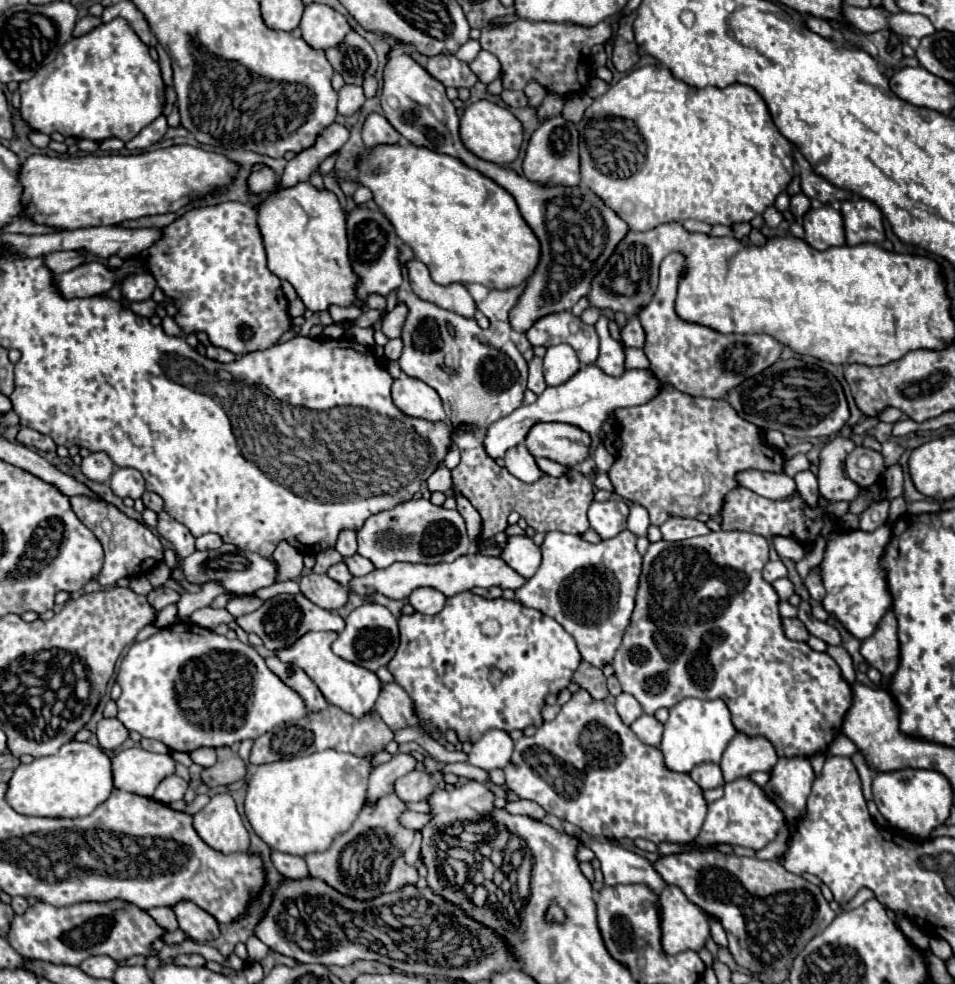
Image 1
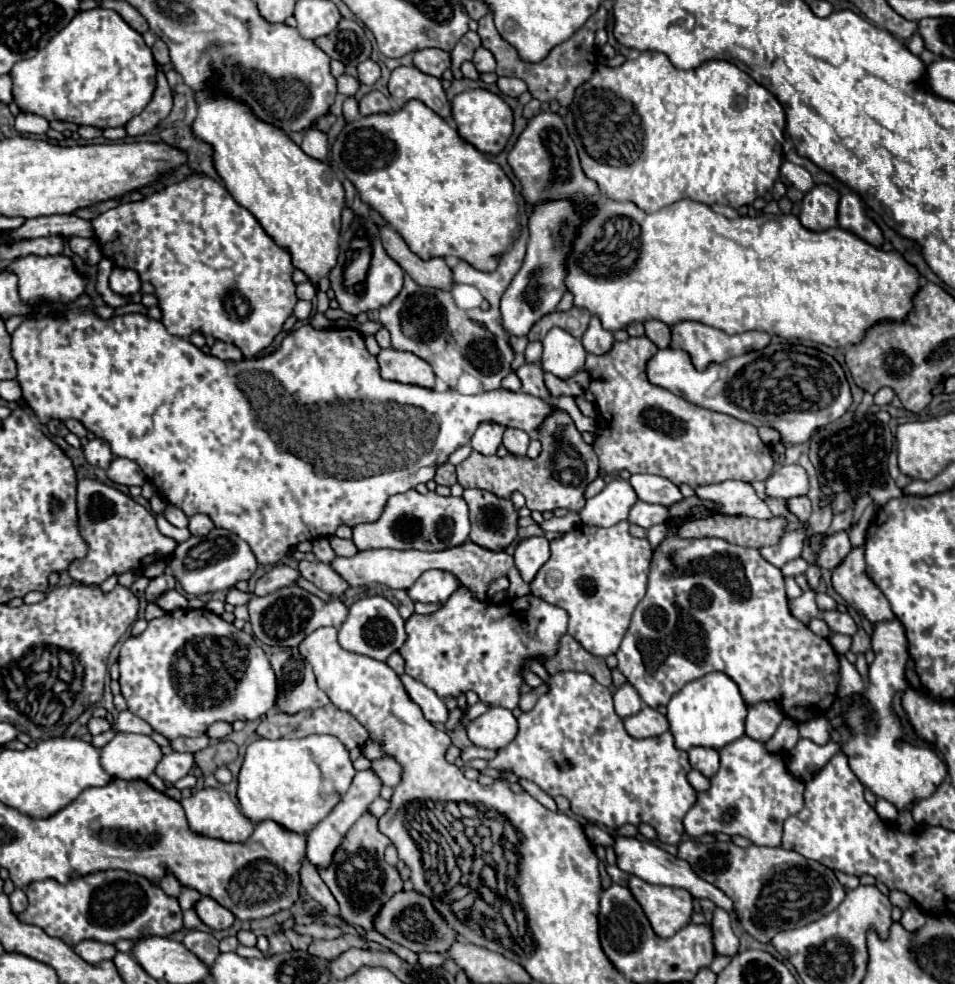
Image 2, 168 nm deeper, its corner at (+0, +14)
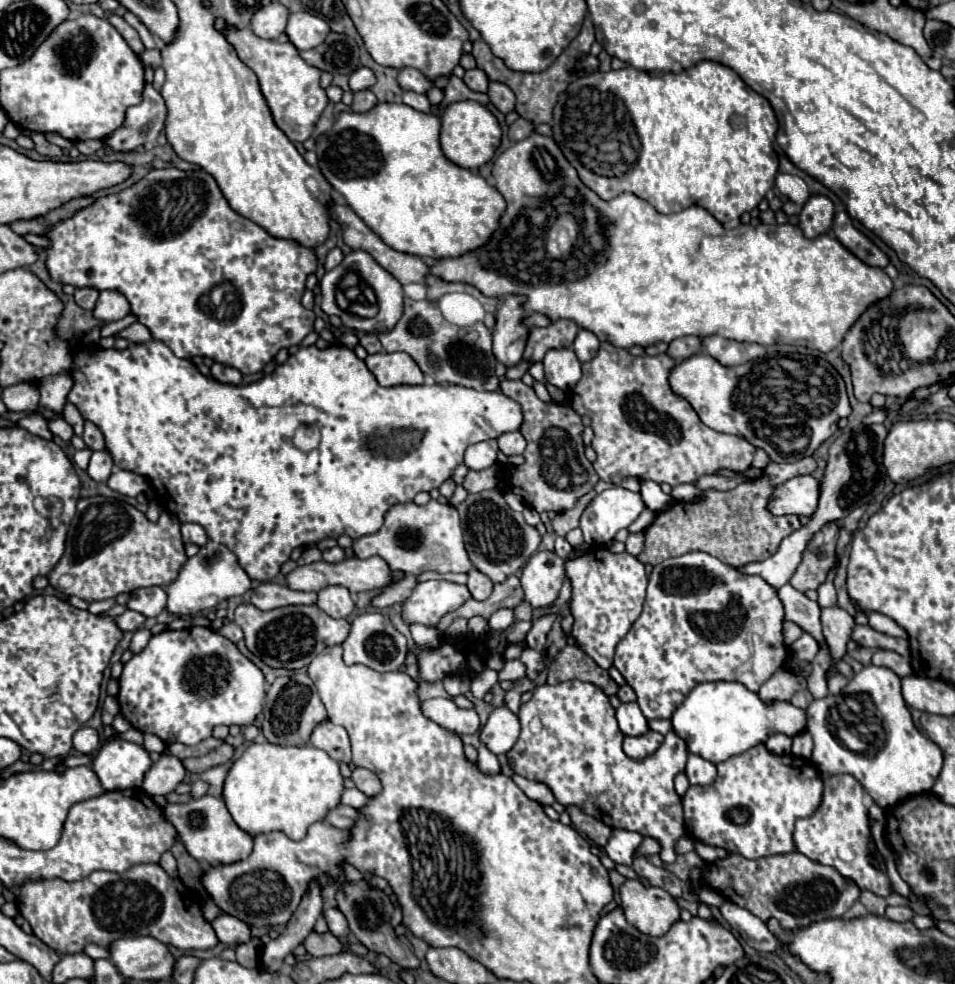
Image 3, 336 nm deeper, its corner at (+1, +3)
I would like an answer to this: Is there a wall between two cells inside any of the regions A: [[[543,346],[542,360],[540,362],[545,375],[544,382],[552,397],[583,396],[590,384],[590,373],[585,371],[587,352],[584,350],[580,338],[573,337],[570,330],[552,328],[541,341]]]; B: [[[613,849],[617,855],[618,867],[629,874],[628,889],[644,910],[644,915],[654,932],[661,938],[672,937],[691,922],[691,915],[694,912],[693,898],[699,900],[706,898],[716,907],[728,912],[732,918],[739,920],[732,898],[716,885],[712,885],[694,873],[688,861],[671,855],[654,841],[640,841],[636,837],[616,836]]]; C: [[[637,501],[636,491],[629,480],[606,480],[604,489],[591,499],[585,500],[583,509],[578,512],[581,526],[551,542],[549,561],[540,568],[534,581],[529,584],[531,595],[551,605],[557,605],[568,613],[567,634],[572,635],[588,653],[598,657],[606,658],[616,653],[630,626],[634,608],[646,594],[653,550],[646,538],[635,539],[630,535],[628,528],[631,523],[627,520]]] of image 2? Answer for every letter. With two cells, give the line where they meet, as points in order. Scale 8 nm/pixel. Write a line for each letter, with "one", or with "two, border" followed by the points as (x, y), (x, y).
A: two, border (584, 370), (582, 369), (574, 376), (568, 378), (560, 378), (551, 372), (545, 372)
B: two, border (629, 876), (635, 875), (647, 882), (685, 888), (693, 897)
C: two, border (626, 520), (624, 519), (606, 527), (582, 524)

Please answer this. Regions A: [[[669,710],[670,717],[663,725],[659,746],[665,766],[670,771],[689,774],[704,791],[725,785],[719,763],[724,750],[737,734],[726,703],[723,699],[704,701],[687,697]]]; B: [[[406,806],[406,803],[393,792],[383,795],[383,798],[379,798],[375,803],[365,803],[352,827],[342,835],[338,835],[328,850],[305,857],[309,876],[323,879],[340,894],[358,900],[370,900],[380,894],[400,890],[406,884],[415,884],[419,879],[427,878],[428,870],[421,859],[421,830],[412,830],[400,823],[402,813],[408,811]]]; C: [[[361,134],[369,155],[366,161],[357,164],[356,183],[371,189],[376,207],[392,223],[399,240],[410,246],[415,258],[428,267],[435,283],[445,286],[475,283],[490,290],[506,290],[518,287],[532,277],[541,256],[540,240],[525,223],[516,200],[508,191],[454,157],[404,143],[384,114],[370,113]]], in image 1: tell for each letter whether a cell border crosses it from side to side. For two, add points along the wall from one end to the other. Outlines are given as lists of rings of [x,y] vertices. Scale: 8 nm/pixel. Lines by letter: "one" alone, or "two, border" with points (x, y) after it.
A: two, border (718, 764), (716, 762), (702, 762), (697, 764), (689, 774)
B: two, border (414, 830), (414, 837), (403, 852), (403, 858), (417, 869), (419, 878)
C: two, border (403, 143), (378, 144), (368, 151)

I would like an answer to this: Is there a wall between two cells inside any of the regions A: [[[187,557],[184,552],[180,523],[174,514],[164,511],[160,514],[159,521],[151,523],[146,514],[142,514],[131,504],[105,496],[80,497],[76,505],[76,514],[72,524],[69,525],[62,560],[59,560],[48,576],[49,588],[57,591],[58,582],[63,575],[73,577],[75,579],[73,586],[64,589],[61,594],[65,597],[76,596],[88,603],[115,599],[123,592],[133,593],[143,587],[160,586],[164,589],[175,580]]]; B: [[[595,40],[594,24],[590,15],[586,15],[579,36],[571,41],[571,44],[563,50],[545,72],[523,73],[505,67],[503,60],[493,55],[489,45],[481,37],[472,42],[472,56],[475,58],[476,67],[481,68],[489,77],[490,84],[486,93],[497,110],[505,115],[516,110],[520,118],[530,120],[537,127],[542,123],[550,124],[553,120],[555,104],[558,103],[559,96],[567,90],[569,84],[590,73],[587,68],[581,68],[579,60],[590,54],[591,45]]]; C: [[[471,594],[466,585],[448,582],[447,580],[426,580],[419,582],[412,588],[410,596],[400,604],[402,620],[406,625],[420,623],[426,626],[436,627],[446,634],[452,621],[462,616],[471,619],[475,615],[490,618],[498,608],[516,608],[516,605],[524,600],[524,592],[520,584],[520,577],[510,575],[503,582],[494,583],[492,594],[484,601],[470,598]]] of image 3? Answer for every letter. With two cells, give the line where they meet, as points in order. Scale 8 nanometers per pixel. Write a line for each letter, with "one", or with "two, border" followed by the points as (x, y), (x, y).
A: one
B: two, border (490, 81), (501, 81), (510, 89), (515, 96), (514, 109)
C: two, border (469, 598), (458, 608), (448, 612), (436, 624), (436, 627)

